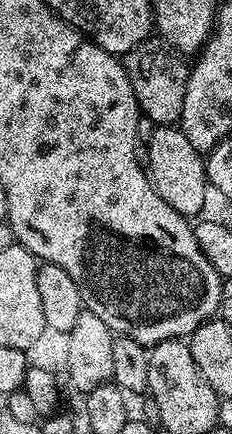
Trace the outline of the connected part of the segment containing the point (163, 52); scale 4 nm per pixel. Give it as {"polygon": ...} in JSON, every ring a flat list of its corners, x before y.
{"polygon":[[148,39,122,54,123,69,129,75,133,95,139,104,139,112,151,120,152,126,175,125,185,103,185,83,189,65,170,45,159,39]]}

